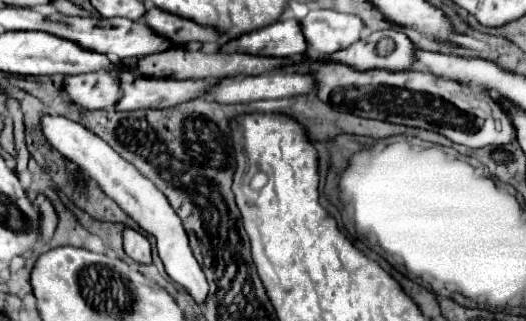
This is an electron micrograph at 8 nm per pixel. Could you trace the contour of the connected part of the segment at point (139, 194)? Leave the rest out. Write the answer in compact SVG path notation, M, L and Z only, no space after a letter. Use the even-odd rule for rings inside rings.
M43 116L41 124L43 124L43 134L47 136L49 142L55 144L57 150L61 150L73 162L77 162L81 170L85 170L85 174L91 180L95 180L101 186L101 190L125 210L125 214L129 214L145 232L155 236L157 252L159 252L159 258L163 260L165 272L177 284L185 286L185 290L195 298L195 302L203 304L205 294L209 292L209 286L205 284L205 274L201 272L201 266L197 264L189 248L189 238L185 236L181 218L175 214L165 194L157 190L157 186L149 178L145 178L131 162L121 158L113 148L109 148L109 144L105 144L99 136L95 136L87 128L83 128L79 122L67 120L63 116Z

